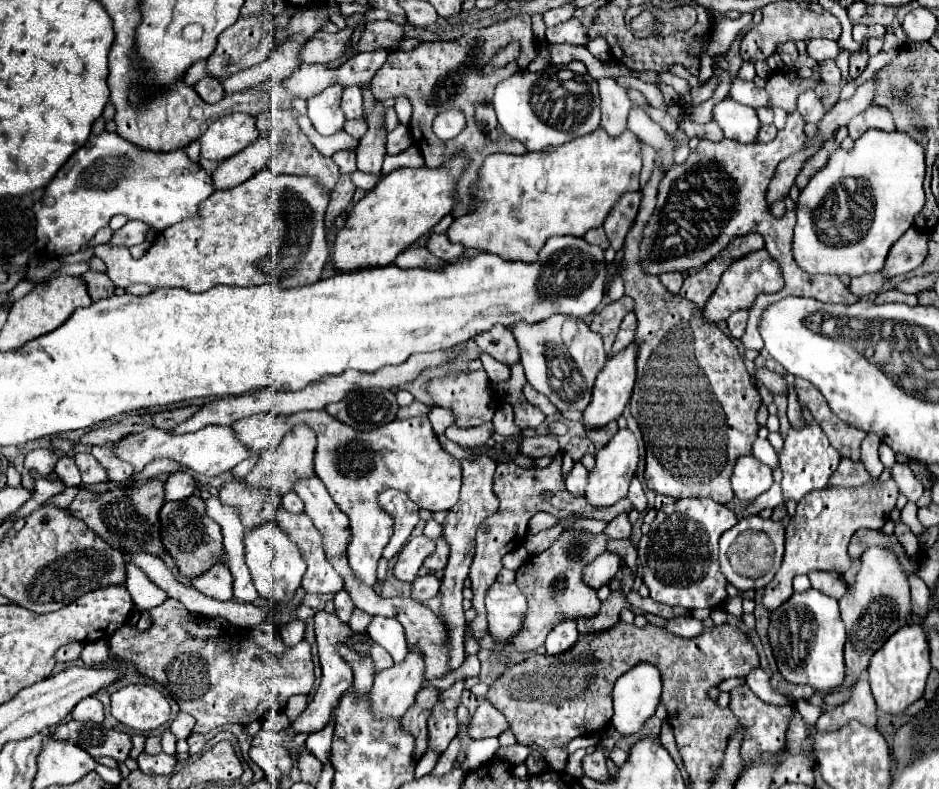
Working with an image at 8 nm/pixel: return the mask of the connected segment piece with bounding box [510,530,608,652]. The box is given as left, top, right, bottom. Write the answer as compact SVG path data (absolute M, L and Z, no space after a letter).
M576 530L562 532L562 536L548 550L544 550L538 556L532 556L530 564L524 564L518 568L516 584L528 600L528 610L526 610L526 616L522 622L522 632L518 632L518 636L514 636L514 640L510 640L510 644L514 646L516 652L532 652L532 650L540 648L544 644L548 632L566 618L576 620L576 618L596 616L596 612L600 608L600 600L598 600L596 592L582 582L582 562L578 562L578 554L600 554L606 550L606 540L608 540L606 534L588 534L588 532L576 532Z

